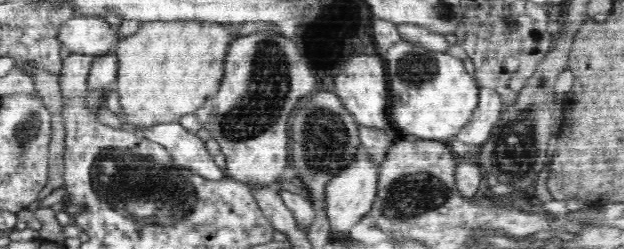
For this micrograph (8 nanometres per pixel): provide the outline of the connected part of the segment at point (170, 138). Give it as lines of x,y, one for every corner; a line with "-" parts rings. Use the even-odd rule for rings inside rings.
177,121
159,122
138,130
141,137
162,145
181,167
192,170
205,180
221,181
227,179
224,169
214,163
204,141
185,130

